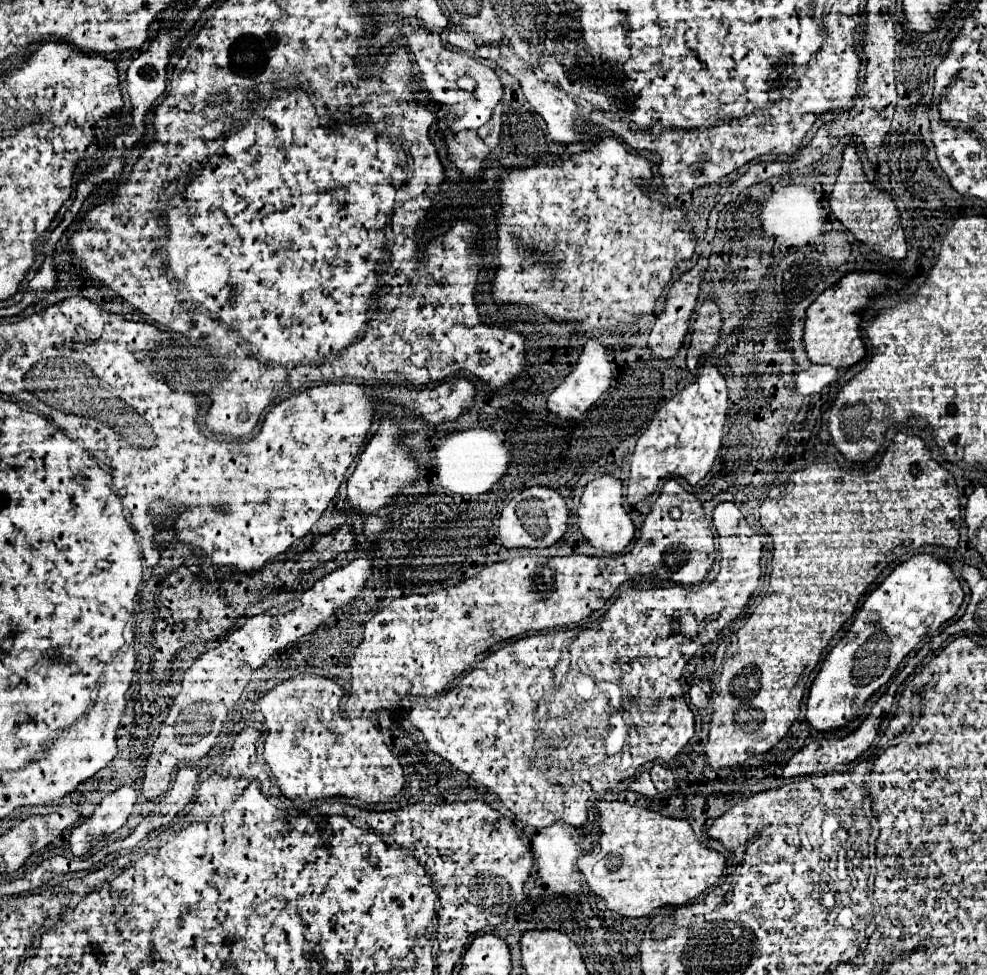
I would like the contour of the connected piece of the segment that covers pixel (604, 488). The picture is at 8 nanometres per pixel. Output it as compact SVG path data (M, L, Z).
M602 475L584 487L578 507L578 527L586 541L604 553L622 553L634 539L634 523L622 505L622 481L612 475Z

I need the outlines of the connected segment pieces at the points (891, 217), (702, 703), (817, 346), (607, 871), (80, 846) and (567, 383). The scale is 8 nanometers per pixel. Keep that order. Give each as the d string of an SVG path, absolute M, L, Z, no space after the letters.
M848 143L844 147L842 155L842 169L838 173L838 179L834 183L834 191L830 195L830 207L836 219L854 233L854 237L878 253L892 257L896 261L906 257L906 239L900 225L900 213L896 207L894 197L888 191L878 189L874 183L868 183L868 177L864 175L862 161L858 157L858 149L854 143Z
M692 685L692 687L690 687L690 703L692 703L696 709L708 707L708 697L706 697L706 693L704 693L698 685Z
M850 273L842 277L834 287L822 291L806 309L806 323L804 323L804 349L812 363L832 365L832 367L852 367L858 363L866 349L860 335L860 313L866 301L874 293L884 293L886 287L900 289L904 279L894 275L880 275L880 273Z
M597 801L600 837L592 851L578 859L590 889L624 917L650 915L662 905L682 905L716 885L726 871L726 857L696 839L684 819L664 817L626 801Z
M122 785L108 797L104 797L102 803L96 805L92 817L88 817L84 823L72 829L68 839L72 855L80 857L88 853L96 841L120 829L126 823L128 815L132 813L136 801L138 801L138 789L134 785Z
M590 337L586 341L574 369L566 375L566 379L548 397L548 409L552 413L560 415L562 419L568 419L568 421L578 419L610 387L610 377L612 377L612 369L610 369L610 361L608 361L608 349L596 337Z

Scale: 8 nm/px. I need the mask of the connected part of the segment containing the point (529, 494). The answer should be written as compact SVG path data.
M528 487L522 489L500 513L500 541L504 547L550 547L568 527L568 507L564 497L552 487Z

